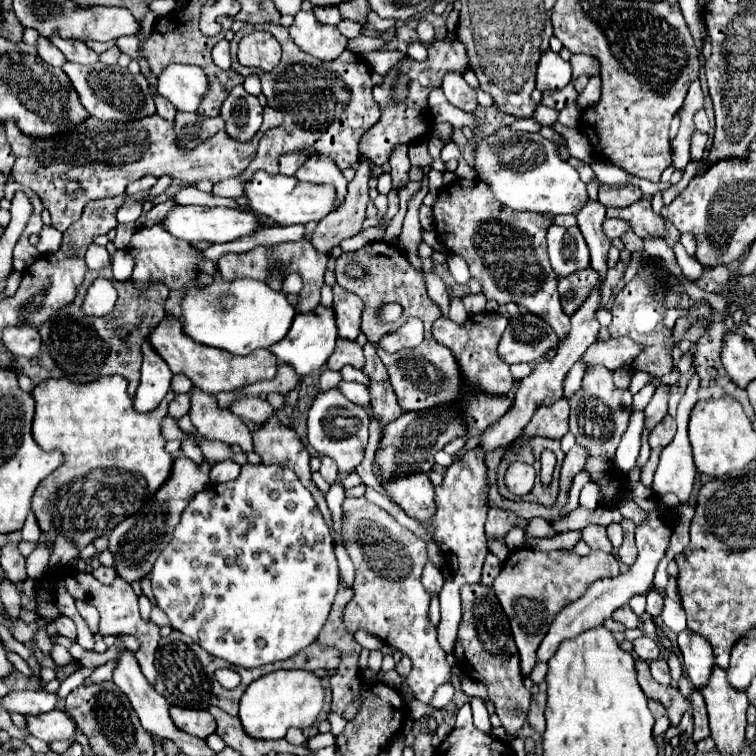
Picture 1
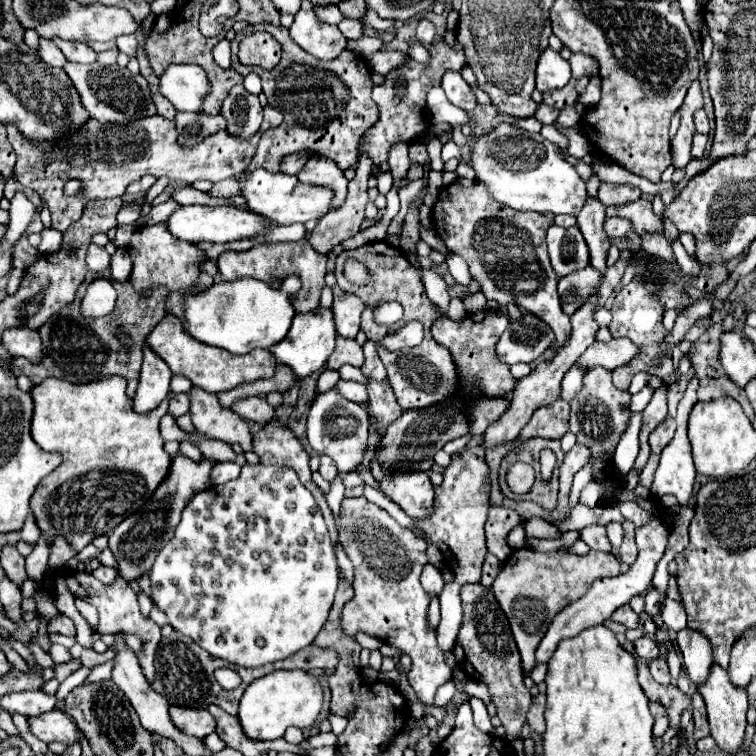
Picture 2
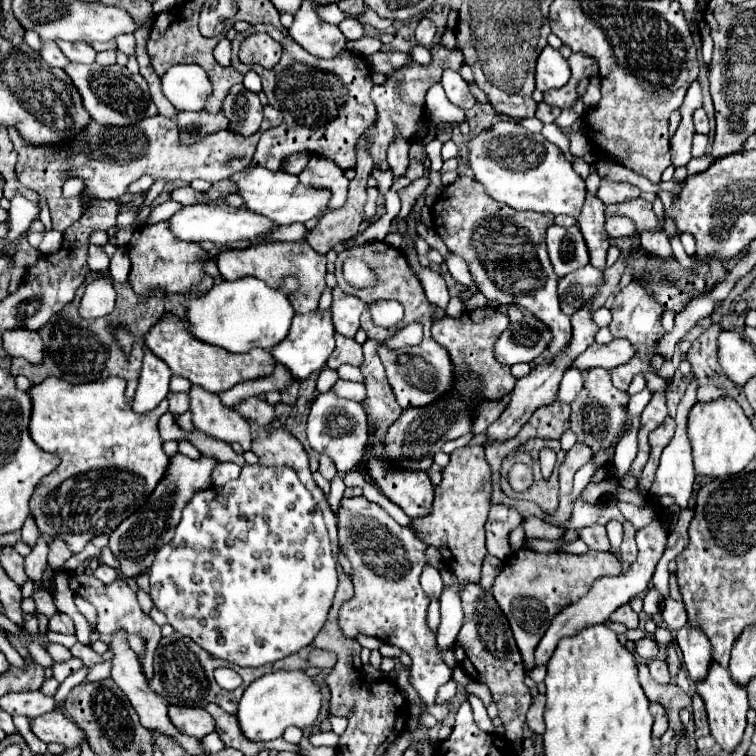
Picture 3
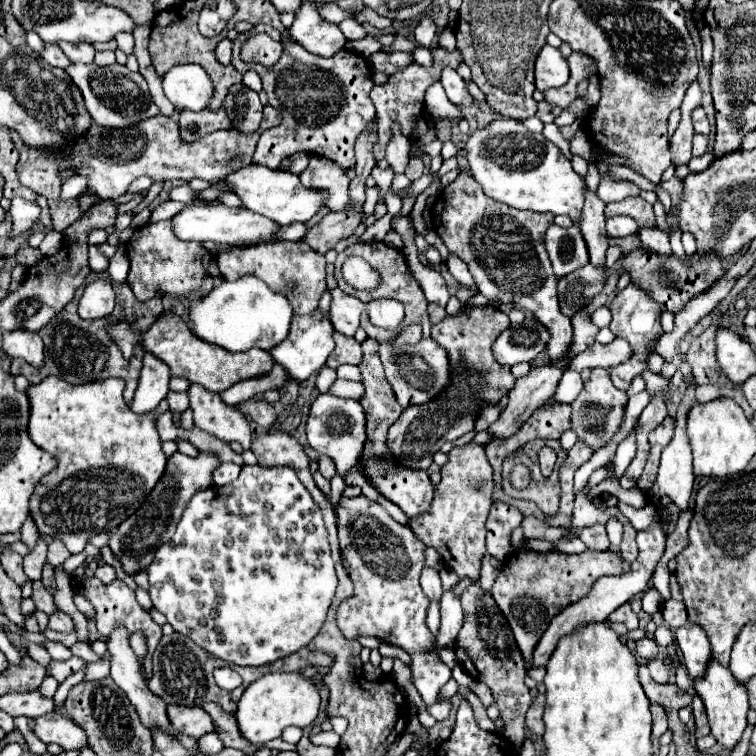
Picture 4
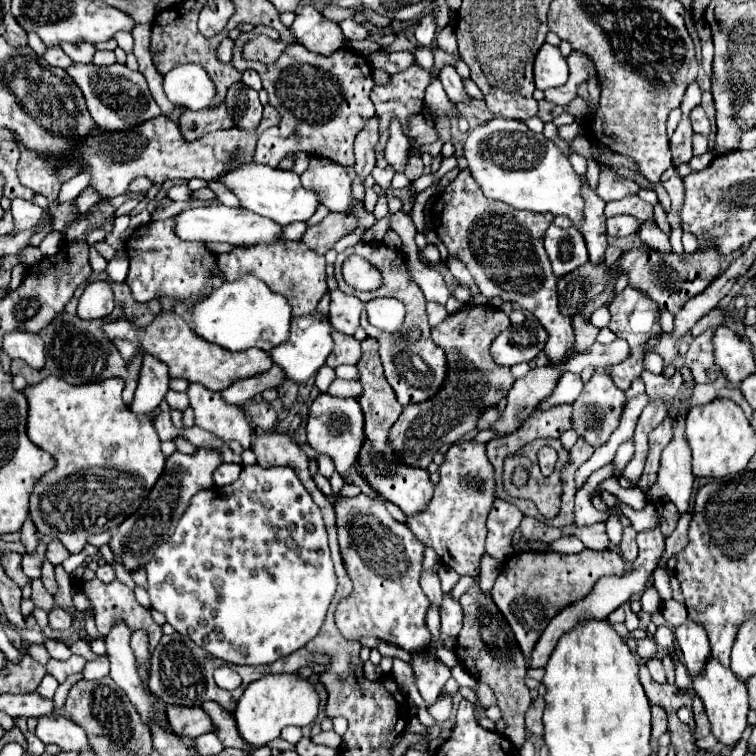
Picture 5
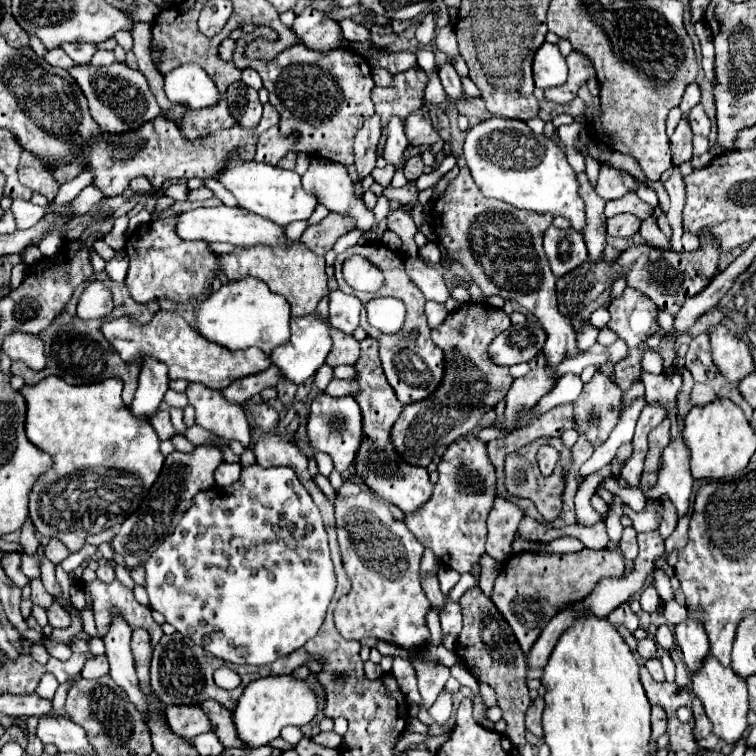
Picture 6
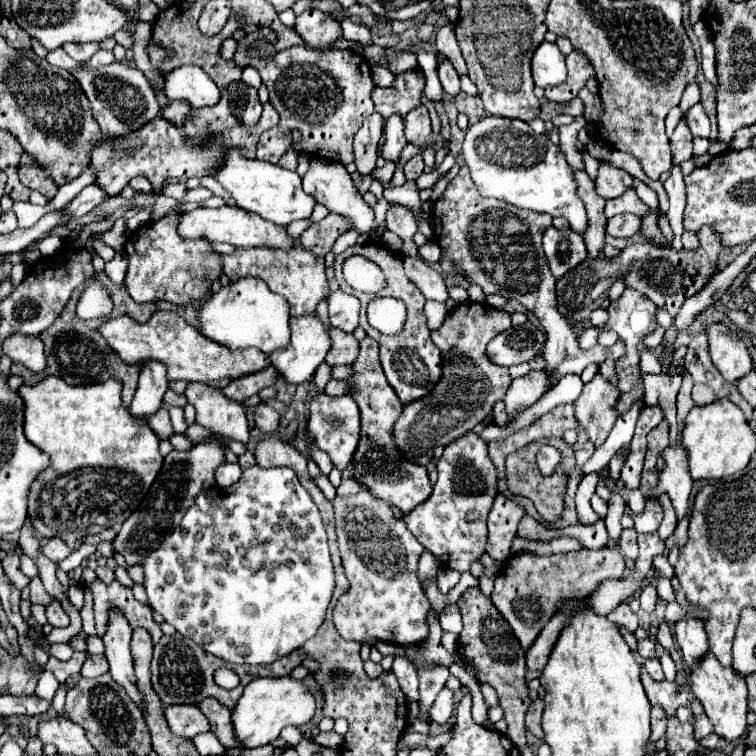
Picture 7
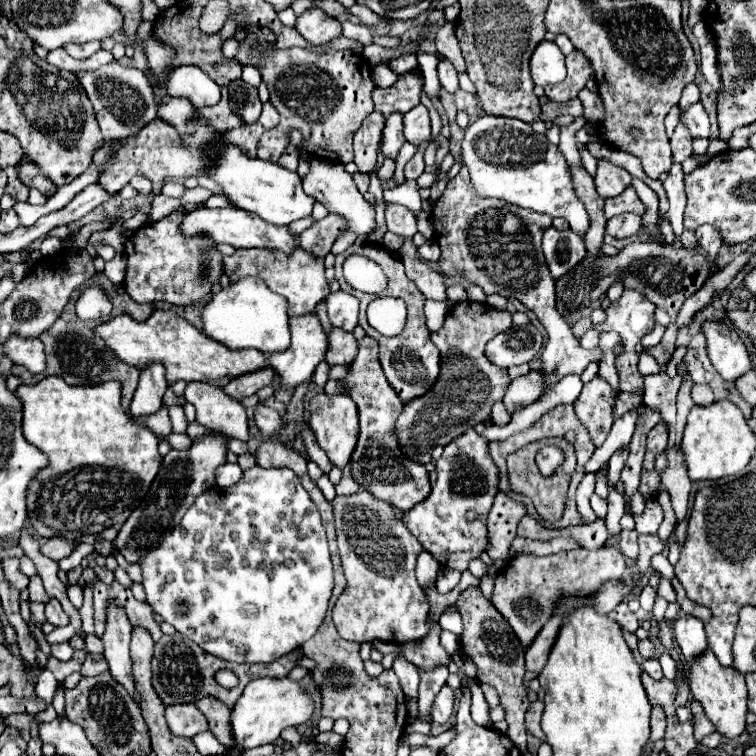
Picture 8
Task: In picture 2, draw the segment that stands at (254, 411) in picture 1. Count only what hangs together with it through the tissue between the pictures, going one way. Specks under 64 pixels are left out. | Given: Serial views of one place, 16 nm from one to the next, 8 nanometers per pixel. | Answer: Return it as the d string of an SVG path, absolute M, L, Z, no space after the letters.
M262 398L240 400L240 404L232 404L232 410L238 412L244 420L252 420L258 426L266 426L274 418L274 408Z

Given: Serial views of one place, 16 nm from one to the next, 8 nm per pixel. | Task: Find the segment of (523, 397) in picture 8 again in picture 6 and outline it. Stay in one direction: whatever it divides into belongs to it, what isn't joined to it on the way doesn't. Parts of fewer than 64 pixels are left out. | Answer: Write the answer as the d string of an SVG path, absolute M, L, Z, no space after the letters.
M548 368L532 370L528 376L516 378L506 394L506 422L495 422L493 426L506 430L514 426L514 420L520 412L532 408L544 394L548 394L554 388L554 372L548 372Z

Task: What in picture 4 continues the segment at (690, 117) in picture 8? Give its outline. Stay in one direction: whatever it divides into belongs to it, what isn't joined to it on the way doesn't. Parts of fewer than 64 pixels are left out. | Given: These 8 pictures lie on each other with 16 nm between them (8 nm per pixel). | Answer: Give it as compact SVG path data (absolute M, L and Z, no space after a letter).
M696 108L696 110L692 112L692 124L694 124L694 132L706 136L706 134L710 132L710 124L708 124L706 118L700 120L700 112L704 112L704 108Z

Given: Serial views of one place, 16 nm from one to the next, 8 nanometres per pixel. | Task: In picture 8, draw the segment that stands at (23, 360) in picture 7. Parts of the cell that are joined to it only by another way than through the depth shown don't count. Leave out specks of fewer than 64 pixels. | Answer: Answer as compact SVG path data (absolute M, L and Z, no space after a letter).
M10 338L4 346L4 354L14 362L24 366L32 374L40 374L46 368L44 346L40 340L24 340L24 338Z

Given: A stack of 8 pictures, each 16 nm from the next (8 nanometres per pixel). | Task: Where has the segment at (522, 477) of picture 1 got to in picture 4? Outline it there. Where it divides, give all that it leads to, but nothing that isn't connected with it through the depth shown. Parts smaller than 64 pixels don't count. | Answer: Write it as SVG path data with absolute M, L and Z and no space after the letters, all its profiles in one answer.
M518 464L518 466L514 466L510 480L512 480L512 486L514 488L524 488L530 482L530 470L526 466Z

